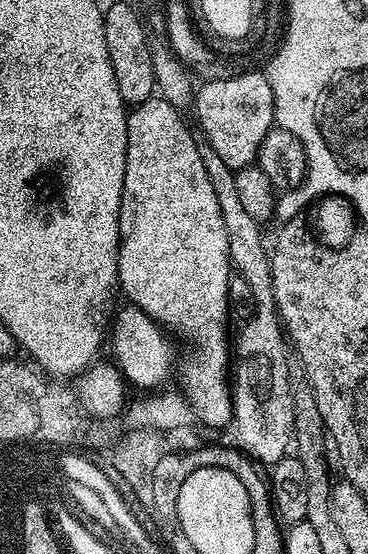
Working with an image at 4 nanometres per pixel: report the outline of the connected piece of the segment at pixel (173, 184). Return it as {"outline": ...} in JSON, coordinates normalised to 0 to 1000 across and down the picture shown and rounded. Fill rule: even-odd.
{"outline":[[[410,177],[372,190],[342,211],[342,233],[348,235],[348,271],[342,273],[342,305],[337,307],[337,343],[332,345],[332,377],[326,379],[326,431],[321,435],[321,516],[329,532],[342,532],[356,551],[378,556],[438,587],[454,601],[476,606],[497,606],[516,619],[516,639],[495,657],[495,699],[489,708],[503,717],[530,744],[535,756],[554,762],[571,773],[592,773],[601,765],[622,767],[636,747],[636,726],[630,720],[630,693],[614,686],[614,662],[630,657],[630,621],[614,616],[614,569],[625,563],[625,495],[630,496],[630,475],[622,458],[622,422],[609,412],[609,392],[598,383],[598,370],[587,361],[584,345],[565,325],[565,312],[554,307],[552,287],[533,271],[533,258],[516,240],[519,226],[495,218],[497,204],[470,195],[438,177]]]}

